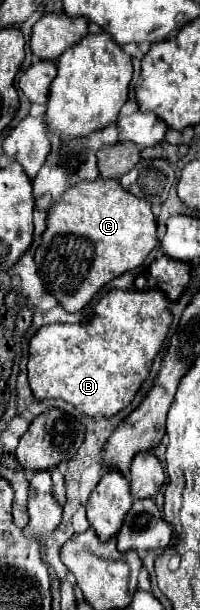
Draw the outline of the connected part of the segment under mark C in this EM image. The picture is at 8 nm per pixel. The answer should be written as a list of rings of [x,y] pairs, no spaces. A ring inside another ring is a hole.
[[[117,141],[115,145],[99,149],[97,161],[103,179],[75,183],[47,213],[47,229],[35,249],[35,263],[45,289],[55,295],[69,313],[83,311],[109,281],[137,269],[159,241],[151,203],[131,197],[131,193],[115,181],[131,171],[139,159],[141,147],[131,141]]]

